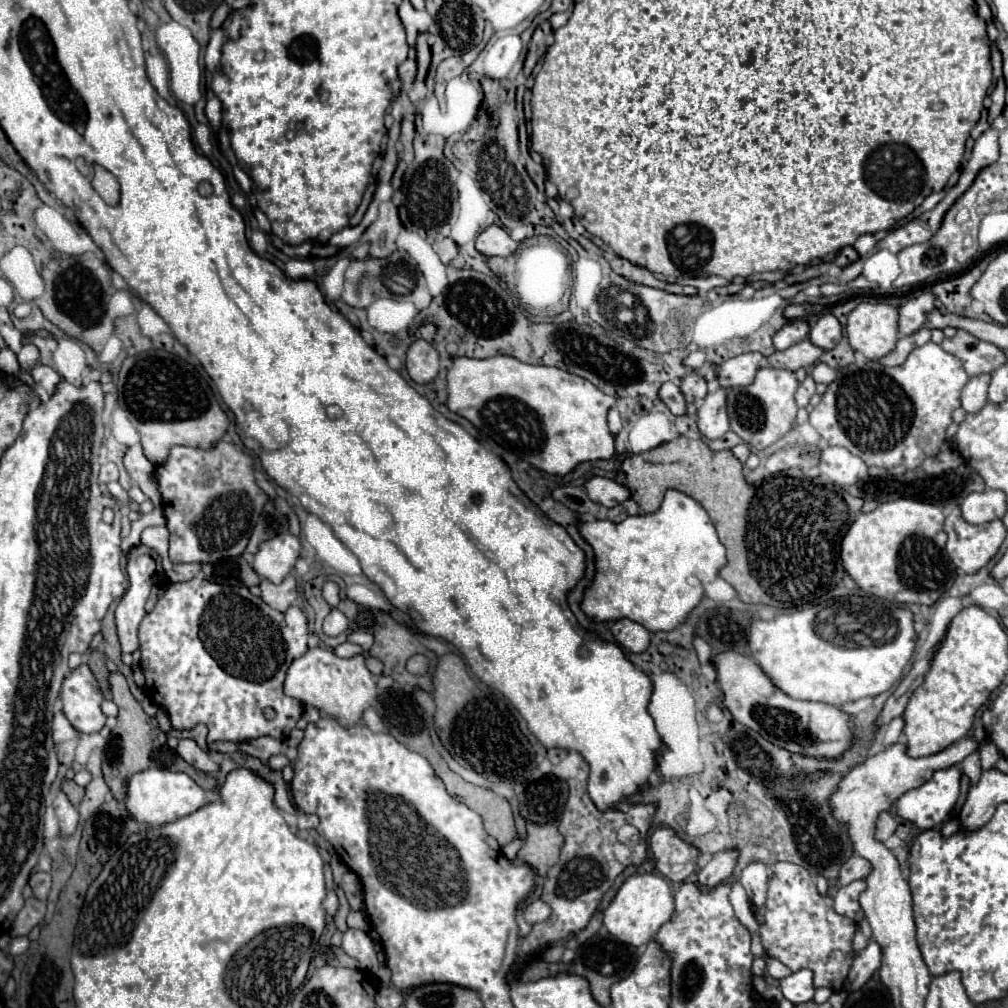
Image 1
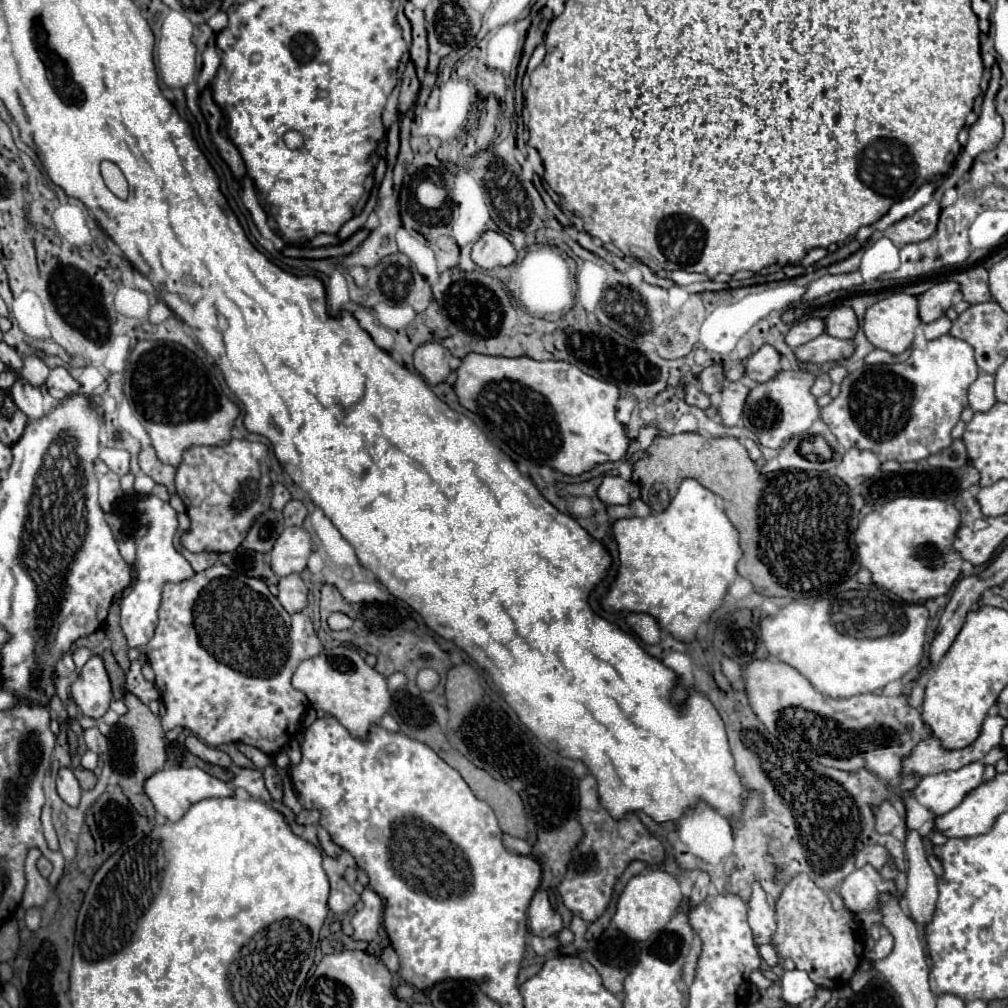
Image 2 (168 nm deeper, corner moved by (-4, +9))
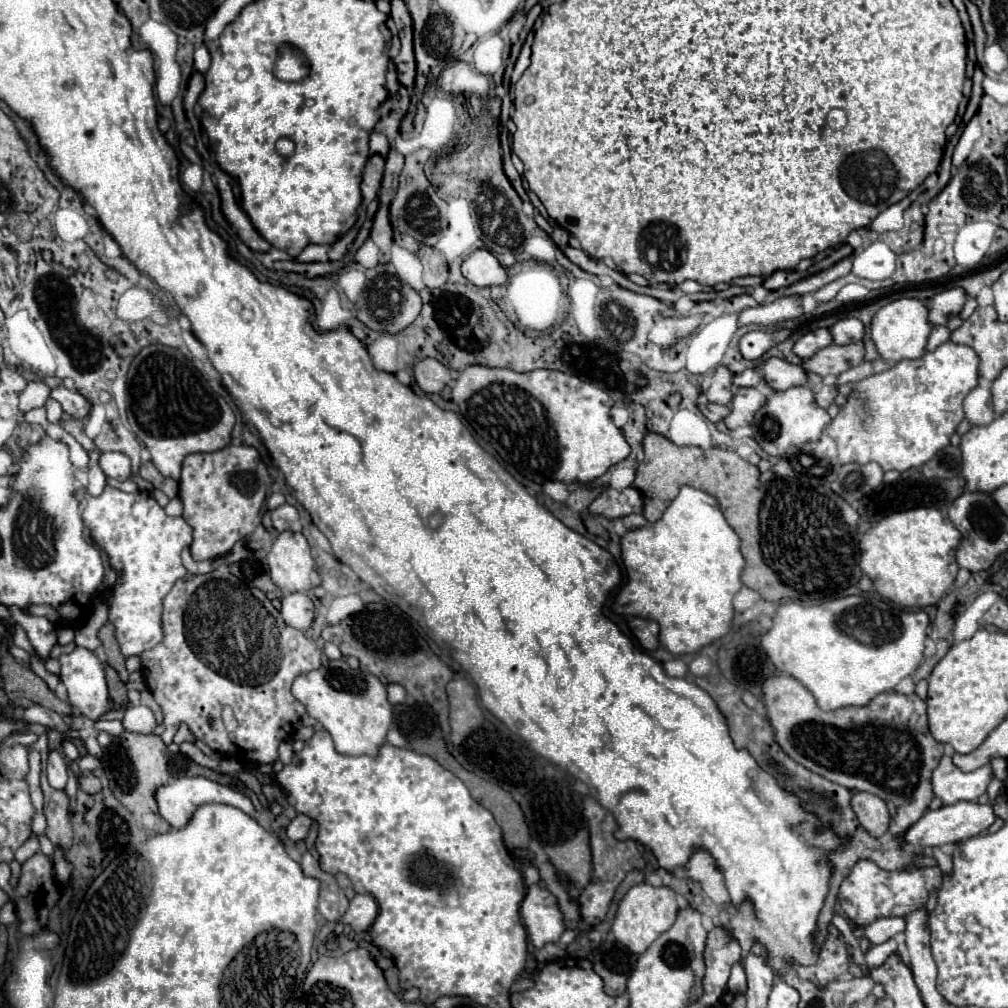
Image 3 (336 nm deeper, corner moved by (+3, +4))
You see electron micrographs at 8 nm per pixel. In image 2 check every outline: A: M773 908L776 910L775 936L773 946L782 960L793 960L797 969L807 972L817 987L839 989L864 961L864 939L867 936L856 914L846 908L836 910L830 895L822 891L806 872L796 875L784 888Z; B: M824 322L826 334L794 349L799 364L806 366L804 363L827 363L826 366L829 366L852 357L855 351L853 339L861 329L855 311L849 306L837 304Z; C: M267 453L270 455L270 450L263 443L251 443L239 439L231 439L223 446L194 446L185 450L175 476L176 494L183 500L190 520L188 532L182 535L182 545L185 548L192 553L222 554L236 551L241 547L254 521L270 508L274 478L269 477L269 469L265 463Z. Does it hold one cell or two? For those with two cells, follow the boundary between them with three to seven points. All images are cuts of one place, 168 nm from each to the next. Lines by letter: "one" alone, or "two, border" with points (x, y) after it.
A: one
B: two, border (826, 334), (836, 338), (852, 340)
C: one

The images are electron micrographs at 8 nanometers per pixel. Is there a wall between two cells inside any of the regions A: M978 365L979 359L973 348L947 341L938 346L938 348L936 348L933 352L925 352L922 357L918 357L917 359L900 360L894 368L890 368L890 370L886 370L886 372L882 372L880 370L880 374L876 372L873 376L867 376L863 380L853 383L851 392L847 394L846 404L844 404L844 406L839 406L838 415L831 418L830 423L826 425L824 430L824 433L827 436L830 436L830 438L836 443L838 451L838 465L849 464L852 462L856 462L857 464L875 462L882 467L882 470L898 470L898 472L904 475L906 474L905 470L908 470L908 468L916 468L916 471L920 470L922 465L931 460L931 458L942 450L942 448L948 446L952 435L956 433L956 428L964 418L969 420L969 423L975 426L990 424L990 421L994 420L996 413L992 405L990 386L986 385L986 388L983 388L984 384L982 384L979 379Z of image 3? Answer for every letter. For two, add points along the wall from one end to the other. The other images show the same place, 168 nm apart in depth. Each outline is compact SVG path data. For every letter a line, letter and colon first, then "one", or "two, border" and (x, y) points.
A: two, border (980, 383), (971, 389), (962, 400), (965, 417)

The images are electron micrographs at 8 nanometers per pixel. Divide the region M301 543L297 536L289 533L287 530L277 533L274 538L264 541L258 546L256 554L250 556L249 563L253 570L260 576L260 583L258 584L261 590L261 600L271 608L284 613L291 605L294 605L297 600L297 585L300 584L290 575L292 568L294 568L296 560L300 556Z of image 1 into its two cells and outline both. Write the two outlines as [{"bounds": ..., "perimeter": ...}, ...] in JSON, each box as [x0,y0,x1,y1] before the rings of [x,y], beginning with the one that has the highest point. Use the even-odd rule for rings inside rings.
[{"bounds":[249,530,300,584],"perimeter":[[[285,530],[262,542],[256,554],[250,556],[249,563],[260,579],[280,584],[290,575],[300,552],[299,538]]]},{"bounds":[258,575,300,613],"perimeter":[[[288,575],[281,581],[280,584],[273,584],[270,580],[260,579],[258,584],[261,590],[261,600],[271,608],[284,613],[291,605],[294,605],[297,600],[297,585],[300,584],[292,575]]]}]

